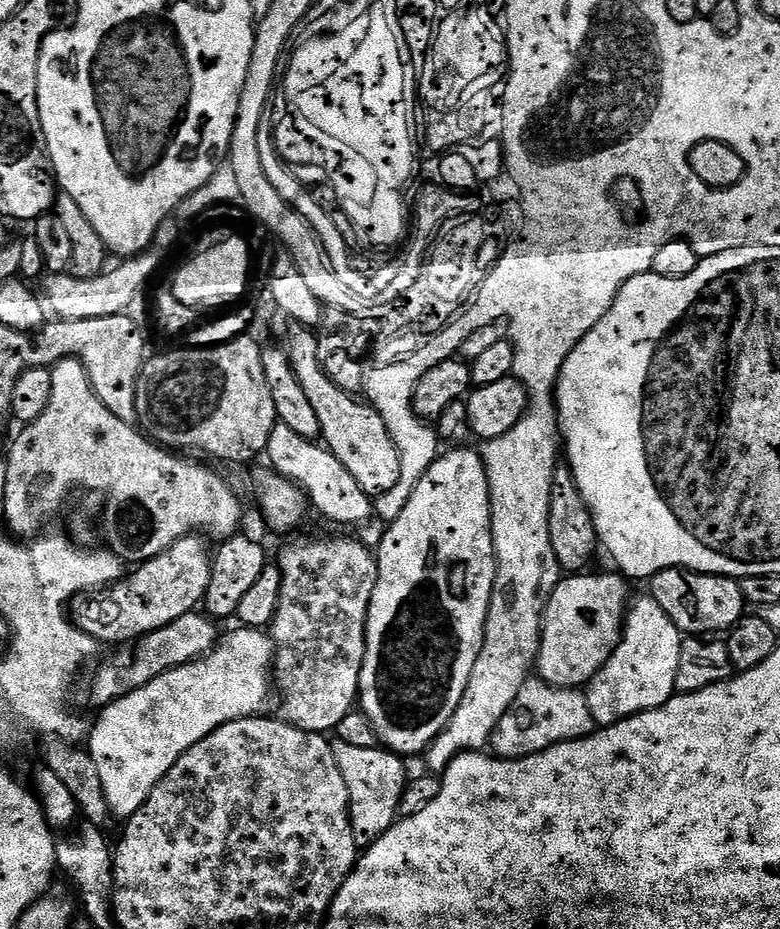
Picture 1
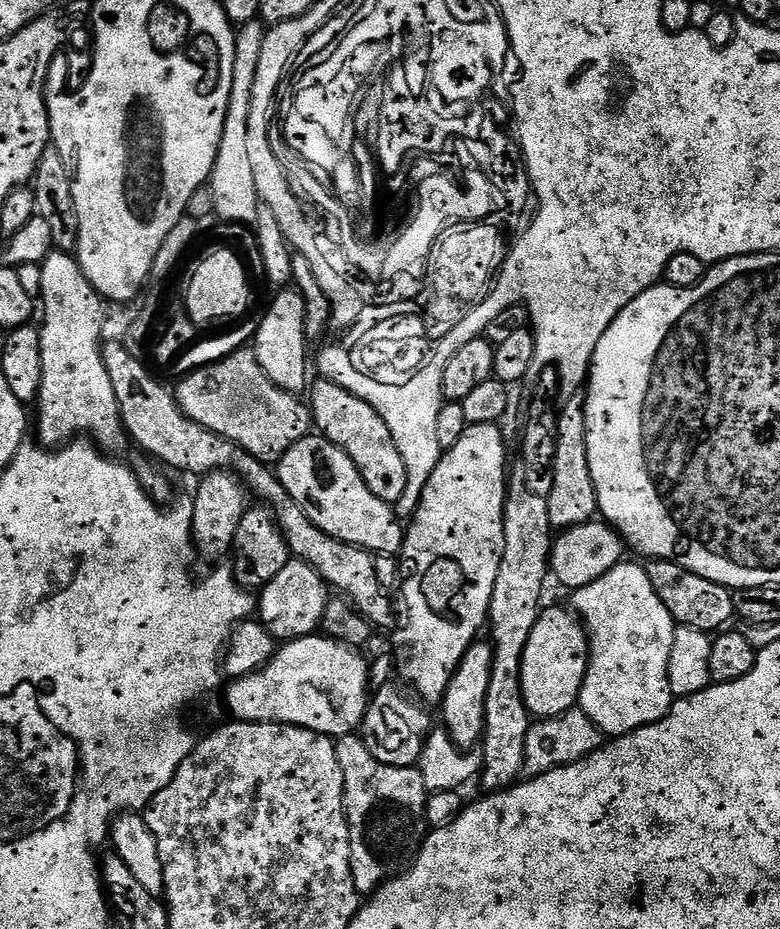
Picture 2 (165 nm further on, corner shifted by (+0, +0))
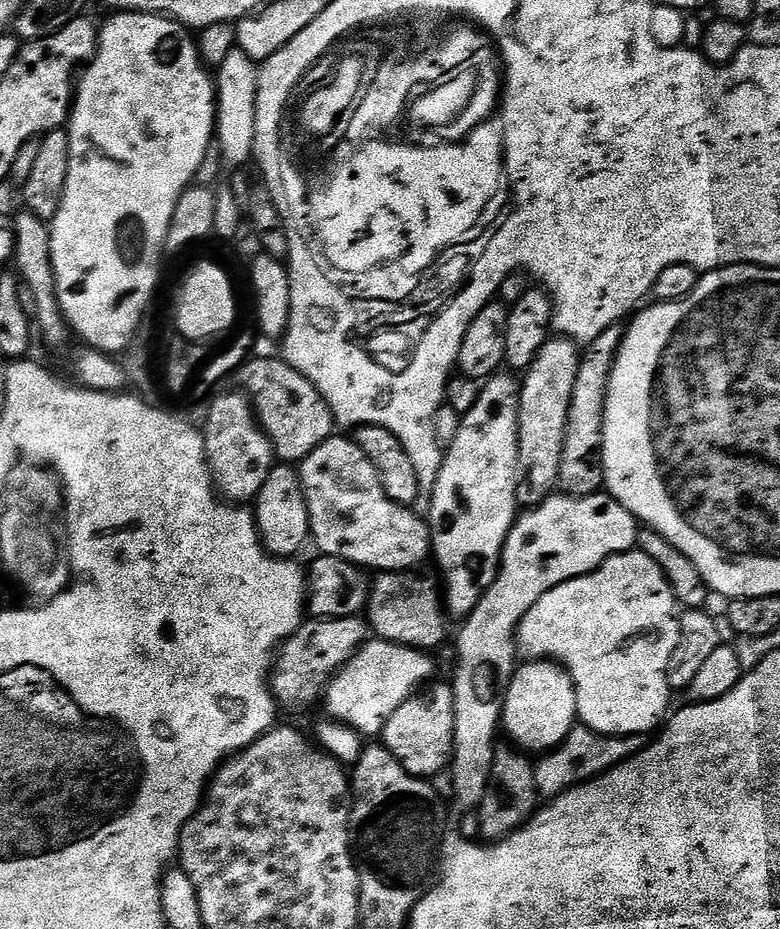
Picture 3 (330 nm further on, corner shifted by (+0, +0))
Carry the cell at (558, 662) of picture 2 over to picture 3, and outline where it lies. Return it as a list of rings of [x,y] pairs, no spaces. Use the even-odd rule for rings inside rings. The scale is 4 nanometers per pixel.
[[[538,659],[531,663],[521,663],[512,676],[508,693],[504,696],[502,732],[525,753],[547,754],[567,738],[572,728],[577,727],[576,688],[559,664]]]

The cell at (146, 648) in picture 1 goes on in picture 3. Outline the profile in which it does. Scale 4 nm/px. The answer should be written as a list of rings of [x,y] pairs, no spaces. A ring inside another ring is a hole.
[[[343,616],[341,620],[305,619],[299,630],[280,645],[272,662],[270,687],[277,705],[288,712],[304,712],[315,704],[319,705],[333,676],[366,643],[369,636],[370,629],[360,616]]]

